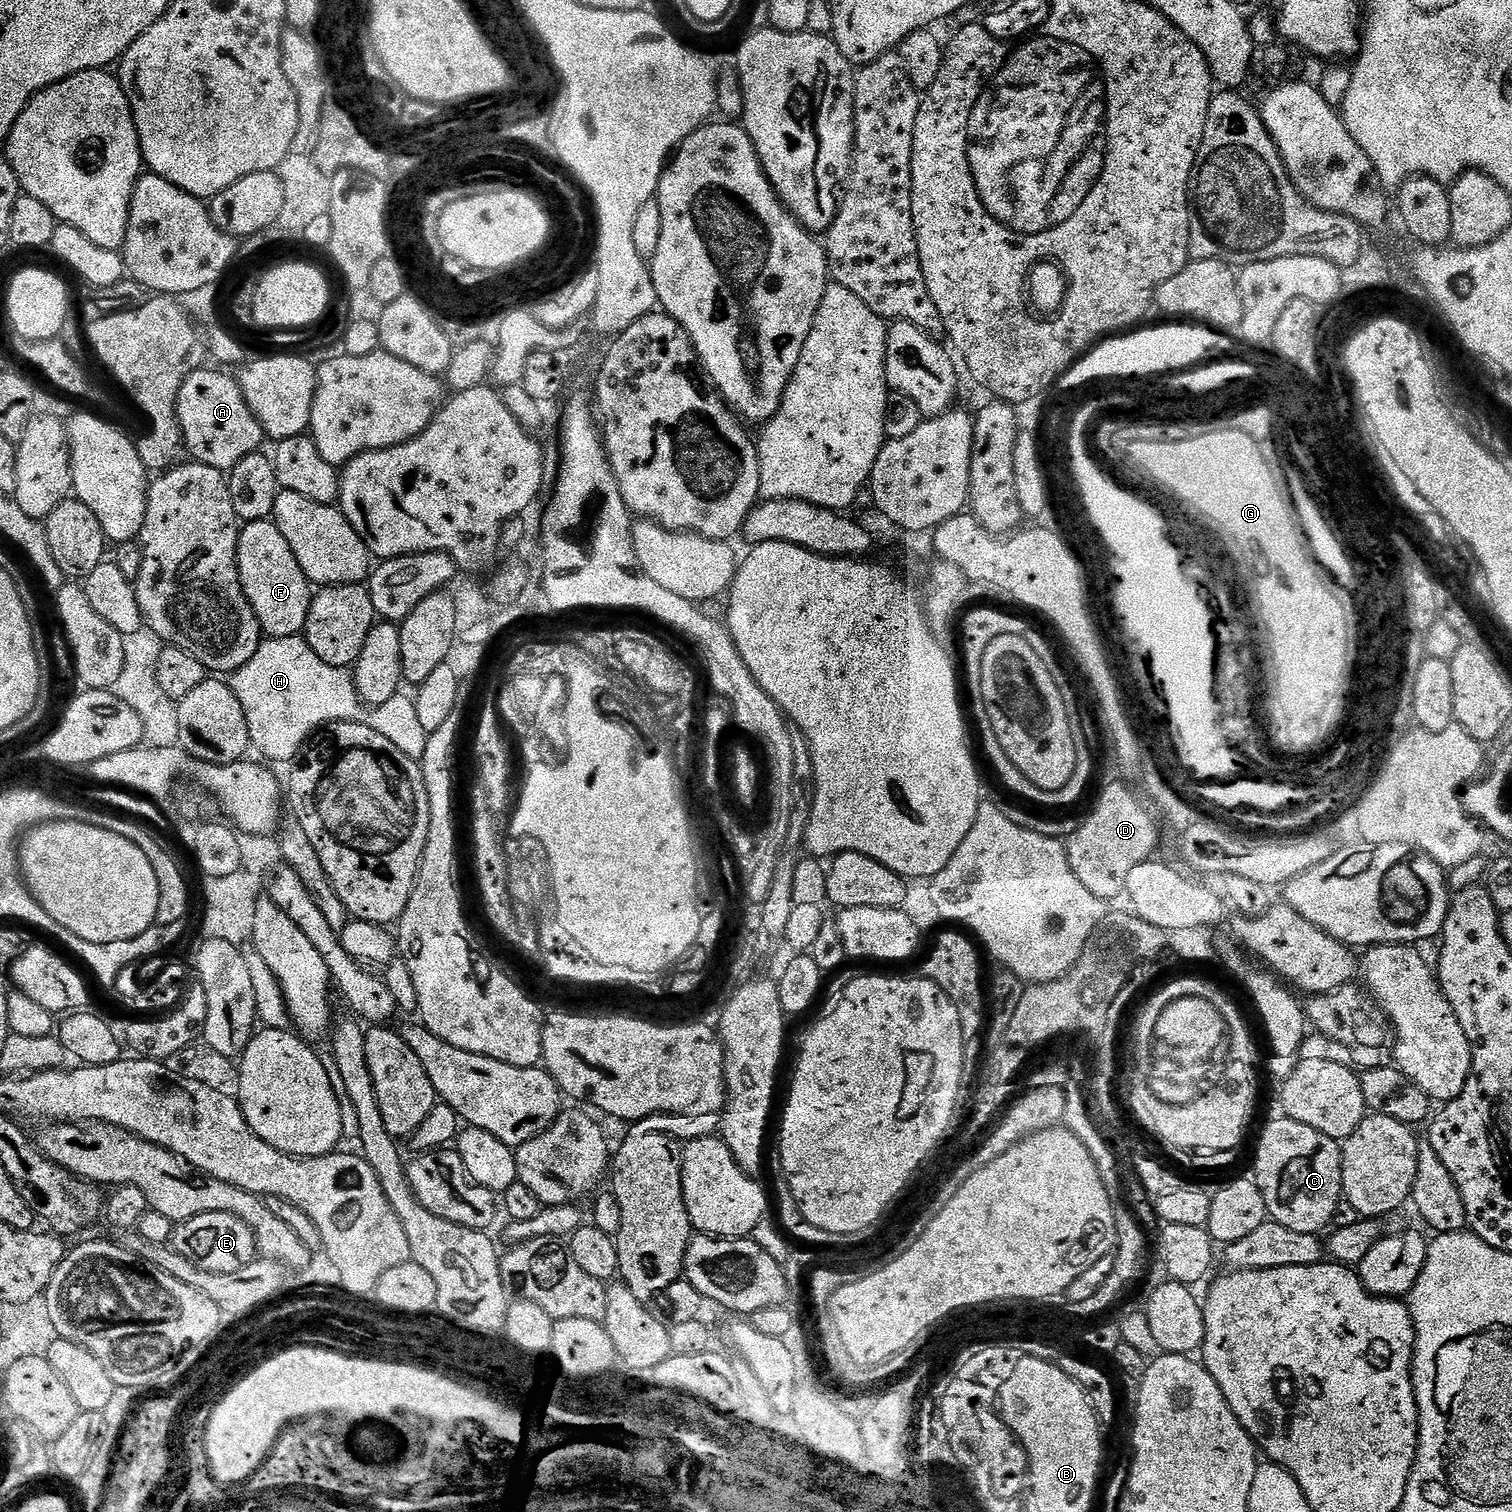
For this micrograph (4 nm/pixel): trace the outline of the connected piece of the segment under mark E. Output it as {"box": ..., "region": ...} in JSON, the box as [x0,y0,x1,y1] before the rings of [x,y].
{"box":[170,1214,258,1275],"region":[[[198,1214],[197,1216],[195,1216],[194,1218],[190,1218],[189,1220],[179,1221],[179,1223],[177,1223],[175,1227],[173,1227],[170,1247],[177,1254],[181,1255],[182,1258],[186,1258],[190,1262],[192,1262],[196,1268],[201,1268],[204,1271],[208,1271],[210,1275],[232,1275],[236,1271],[242,1270],[242,1268],[247,1266],[247,1264],[257,1259],[258,1256],[256,1250],[256,1239],[254,1238],[254,1234],[252,1233],[250,1228],[246,1226],[244,1222],[242,1222],[240,1218],[234,1218],[234,1214]]]}

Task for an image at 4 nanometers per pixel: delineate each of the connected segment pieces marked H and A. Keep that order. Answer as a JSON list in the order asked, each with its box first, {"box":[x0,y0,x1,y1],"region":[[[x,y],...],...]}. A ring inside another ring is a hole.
[{"box":[230,635,430,762],"region":[[[303,635],[265,639],[254,656],[231,673],[230,687],[244,711],[251,747],[257,748],[265,761],[295,757],[313,733],[340,720],[366,721],[370,730],[378,730],[402,754],[417,762],[424,759],[430,732],[419,721],[413,697],[398,694],[369,711],[356,693],[352,672],[322,662]]]},{"box":[176,366,266,474],"region":[[[201,366],[182,382],[176,399],[176,417],[180,433],[184,435],[187,455],[195,463],[214,466],[225,474],[232,471],[242,458],[261,451],[266,437],[258,418],[250,410],[239,383],[227,376],[227,371],[211,372],[208,366]]]}]

